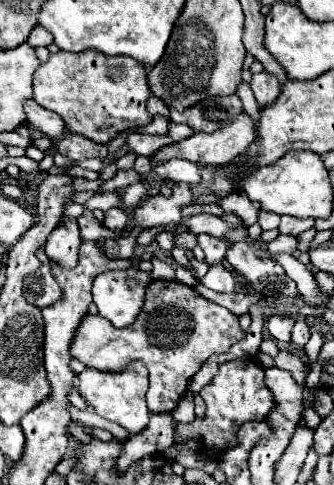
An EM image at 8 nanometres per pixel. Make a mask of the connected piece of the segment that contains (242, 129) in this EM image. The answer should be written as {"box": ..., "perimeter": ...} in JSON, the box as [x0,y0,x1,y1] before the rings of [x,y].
{"box":[151,112,255,167],"perimeter":[[[241,112],[241,114],[237,114],[237,118],[231,124],[219,128],[217,132],[211,132],[211,134],[195,132],[191,138],[185,138],[181,142],[161,148],[151,157],[152,167],[165,160],[171,160],[171,158],[183,158],[183,160],[191,160],[195,164],[205,164],[205,166],[223,166],[223,164],[233,162],[233,158],[237,158],[239,154],[243,154],[247,150],[247,146],[253,142],[253,138],[255,138],[253,118],[245,112]]]}

